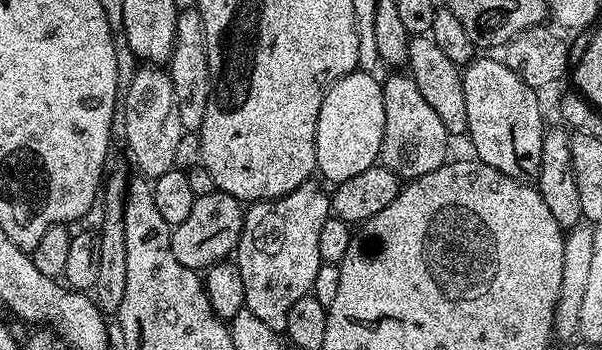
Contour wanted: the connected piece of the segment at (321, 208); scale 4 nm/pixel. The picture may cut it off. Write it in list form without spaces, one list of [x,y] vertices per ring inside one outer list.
[[[321,183],[301,184],[292,194],[275,200],[259,200],[245,209],[246,217],[236,249],[240,278],[244,278],[246,308],[279,334],[285,333],[288,310],[300,298],[311,295],[320,258],[320,226],[332,213],[330,196]]]

